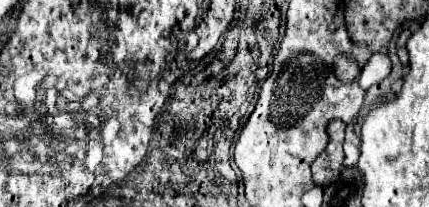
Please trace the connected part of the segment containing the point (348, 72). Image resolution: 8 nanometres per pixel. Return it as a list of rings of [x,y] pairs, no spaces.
[[[338,57],[336,59],[336,73],[338,73],[340,79],[350,83],[350,79],[354,79],[358,75],[358,71],[360,71],[358,65],[350,63],[350,59],[346,59],[346,57]]]

